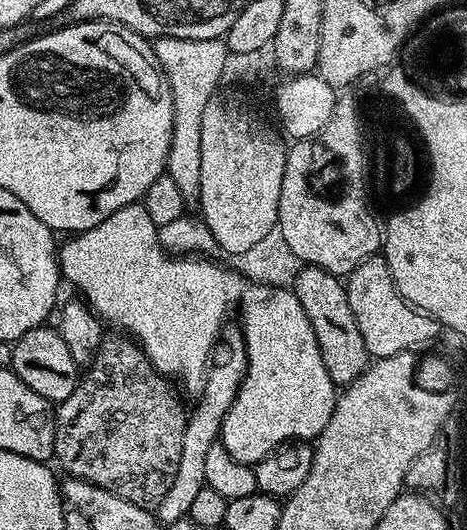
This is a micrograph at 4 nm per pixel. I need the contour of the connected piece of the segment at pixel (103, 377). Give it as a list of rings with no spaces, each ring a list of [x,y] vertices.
[[[112,335],[101,342],[96,359],[85,371],[89,372],[77,379],[74,394],[55,405],[54,456],[57,461],[60,459],[69,477],[85,480],[102,490],[110,490],[118,494],[118,498],[126,498],[126,502],[155,506],[166,490],[170,490],[174,474],[178,474],[186,408],[180,405],[179,398],[172,393],[168,385],[171,383],[152,367],[139,344],[127,335]]]

